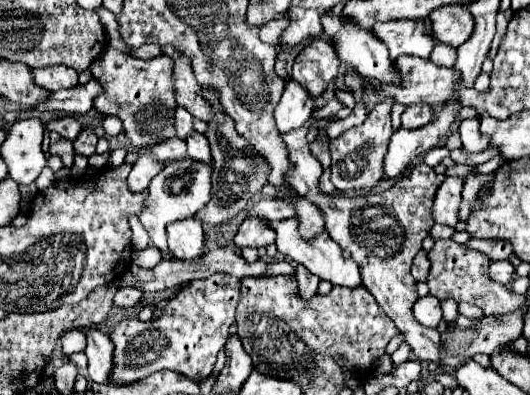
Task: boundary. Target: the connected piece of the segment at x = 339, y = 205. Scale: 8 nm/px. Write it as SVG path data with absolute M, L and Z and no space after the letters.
M334 96L327 105L319 109L314 118L310 118L304 126L290 130L282 134L282 140L288 150L288 160L292 168L286 172L286 180L296 188L296 192L310 202L318 204L324 212L324 222L330 238L342 248L348 250L352 260L360 268L362 284L370 290L370 294L376 298L378 306L394 320L396 328L404 334L404 340L412 346L412 352L418 356L418 360L434 362L438 364L438 372L444 372L444 366L440 364L440 344L442 336L436 328L426 328L412 316L412 306L418 300L416 296L416 280L410 274L410 266L418 250L422 248L422 240L428 236L430 228L434 226L432 218L432 202L434 194L440 186L440 182L446 178L444 174L436 174L430 166L424 162L416 164L412 168L410 178L400 178L392 188L370 194L370 196L358 196L358 198L342 198L342 196L326 196L318 188L318 178L322 174L322 166L312 156L306 134L314 120L325 118L345 119L351 113L351 109L344 106Z

